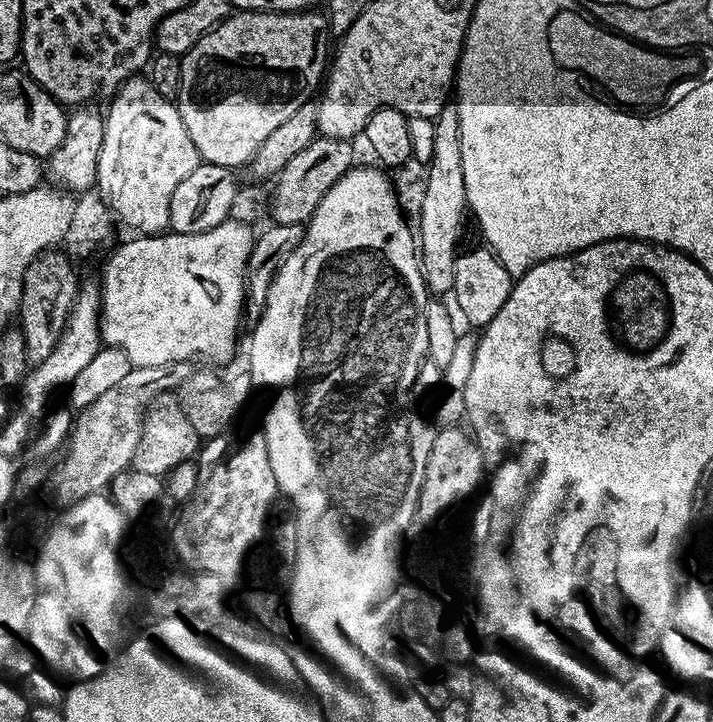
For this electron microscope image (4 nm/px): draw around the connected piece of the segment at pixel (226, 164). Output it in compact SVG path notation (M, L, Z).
M236 10L228 15L221 24L211 28L194 47L184 53L180 61L182 82L180 83L178 107L182 122L186 122L186 134L190 134L190 139L193 140L201 161L233 170L243 169L258 150L258 146L262 146L262 142L266 142L266 138L270 138L270 133L276 127L282 126L282 122L286 122L286 118L290 118L294 114L294 110L298 110L298 106L306 103L313 95L312 91L316 87L316 91L321 87L322 81L326 76L326 65L330 60L330 44L328 48L328 40L330 41L328 18L320 10L305 10L302 12L241 12Z

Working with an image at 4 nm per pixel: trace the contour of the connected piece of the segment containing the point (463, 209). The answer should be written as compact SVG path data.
M455 103L445 104L434 118L434 158L426 166L424 193L420 196L420 228L418 224L418 255L424 274L424 284L433 297L451 293L454 286L454 266L460 235L464 232L464 219L470 209L466 198L466 178L462 175L462 138Z

